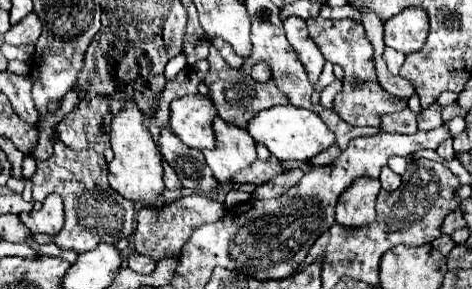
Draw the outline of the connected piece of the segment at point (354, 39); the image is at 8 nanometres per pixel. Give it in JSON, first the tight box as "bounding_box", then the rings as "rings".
{"bounding_box":[307,17,407,127],"rings":[[[313,17],[307,21],[309,35],[319,45],[323,57],[331,63],[339,63],[345,71],[345,83],[343,89],[335,97],[335,111],[351,125],[373,125],[381,127],[381,115],[395,113],[407,109],[407,99],[387,93],[375,75],[375,63],[373,63],[373,47],[365,35],[365,29],[357,21],[349,19],[323,19]]]}

